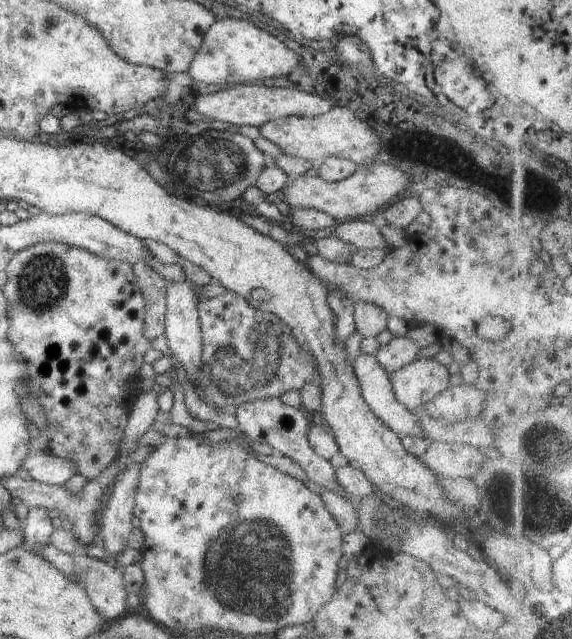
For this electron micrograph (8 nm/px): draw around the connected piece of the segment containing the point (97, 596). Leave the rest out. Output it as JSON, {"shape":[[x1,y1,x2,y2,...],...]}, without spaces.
{"shape":[[45,545,43,549,39,549,39,555,47,559,53,568,59,569,59,573,63,573,65,577,69,577,71,581,83,585,87,597,91,599,95,611,105,619,105,621,115,621,119,615,123,615,125,606,127,605,127,591,123,581,123,570,116,565,112,565,109,561,97,558,91,558,84,554,66,554,59,551,53,545]]}

